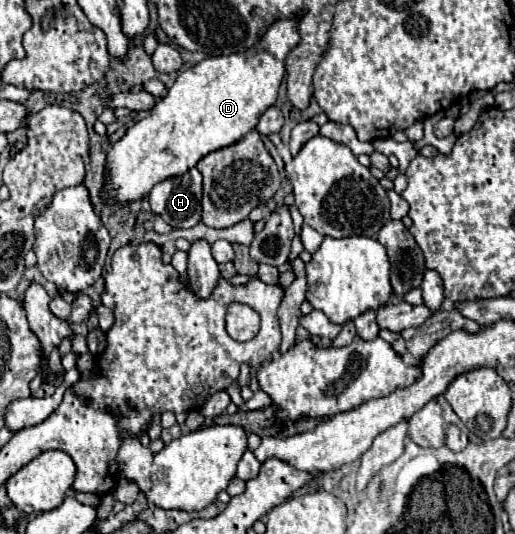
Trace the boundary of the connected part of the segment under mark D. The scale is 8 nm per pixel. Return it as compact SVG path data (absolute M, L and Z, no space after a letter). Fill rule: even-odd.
M277 20L271 28L267 28L265 36L257 46L247 50L245 54L231 54L231 56L215 56L199 62L193 68L179 72L175 84L167 90L167 96L161 98L159 104L153 106L147 118L139 120L131 126L121 140L113 144L107 154L107 180L101 188L99 196L107 202L117 200L119 204L137 202L147 198L151 188L161 180L183 176L189 168L193 168L203 156L225 148L229 144L239 142L247 132L251 132L259 120L259 116L275 104L281 80L285 76L285 56L291 48L299 44L297 24L293 20Z

